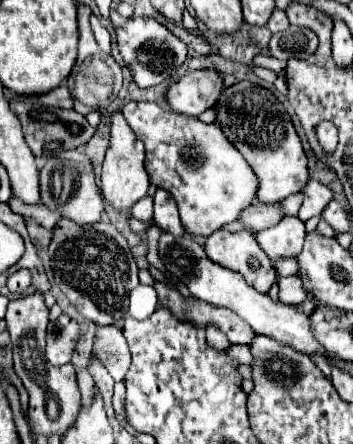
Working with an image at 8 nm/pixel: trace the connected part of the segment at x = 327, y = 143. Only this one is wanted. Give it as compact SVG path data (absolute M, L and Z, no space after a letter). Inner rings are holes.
M323 121L317 126L317 130L319 130L319 142L323 144L325 150L331 152L335 148L335 140L337 140L335 126L329 124L329 121Z

